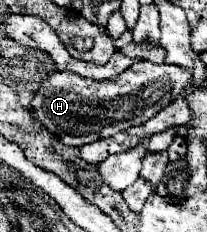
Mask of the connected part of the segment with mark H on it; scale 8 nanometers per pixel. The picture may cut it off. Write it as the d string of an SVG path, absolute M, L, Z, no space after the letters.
M149 60L137 62L131 68L127 68L123 74L109 80L89 80L83 76L75 76L71 72L55 72L37 90L31 108L35 116L41 120L41 124L49 128L53 134L57 134L63 140L63 144L85 146L89 142L109 138L117 132L127 132L133 126L145 124L149 118L153 118L157 112L169 106L171 100L175 100L181 94L181 88L185 88L187 82L189 82L189 72L181 72L181 68L173 68L173 64L153 64Z

